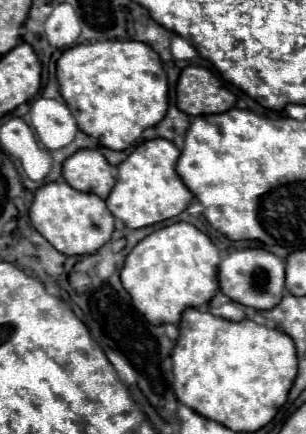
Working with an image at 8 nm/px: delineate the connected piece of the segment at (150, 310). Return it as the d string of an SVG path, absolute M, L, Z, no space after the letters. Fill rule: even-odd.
M175 222L145 236L127 256L121 282L131 294L135 308L151 324L175 324L185 308L207 306L219 290L217 268L221 256L217 246L189 222Z

